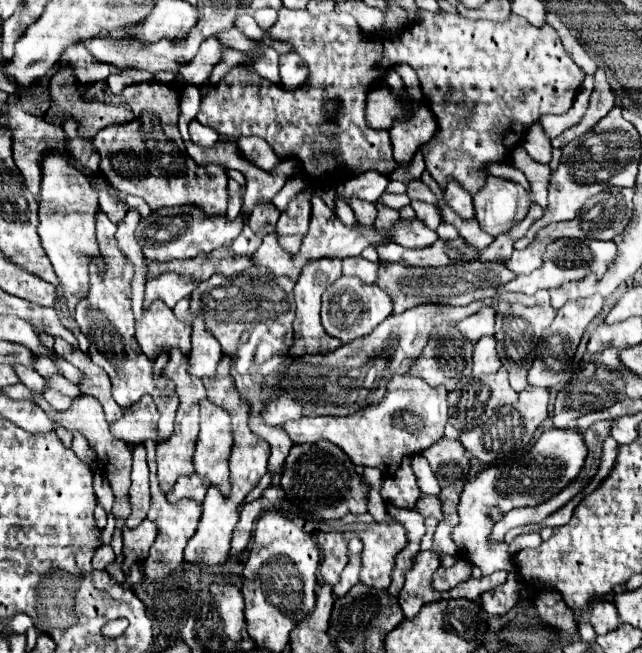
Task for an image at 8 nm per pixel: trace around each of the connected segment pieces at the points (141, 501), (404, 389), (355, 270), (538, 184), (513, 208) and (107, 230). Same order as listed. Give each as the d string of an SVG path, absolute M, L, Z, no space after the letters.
M142 446L134 448L134 464L132 464L132 488L130 488L130 504L132 514L126 520L128 528L136 528L148 514L150 508L150 492L148 492L148 464L146 450Z
M394 376L380 404L368 406L344 418L316 416L286 422L284 430L294 444L316 444L318 440L328 440L340 446L354 464L374 466L386 476L392 476L398 470L402 458L418 454L442 438L444 426L448 422L446 394L448 392L444 386L430 386L418 376Z
M360 256L356 258L344 258L342 260L342 272L344 276L356 276L360 278L364 284L374 284L377 278L378 264L376 262L368 262Z
M516 152L514 156L514 166L518 170L524 172L524 176L528 178L530 182L530 192L532 192L532 200L546 208L548 200L546 200L546 194L548 194L548 184L550 184L550 168L546 164L540 164L540 162L534 162L526 152Z
M488 176L488 184L474 196L476 220L492 236L508 232L530 204L530 194L520 184L498 176Z
M98 212L96 216L96 238L100 244L102 258L106 262L106 272L104 278L100 278L96 272L92 272L92 288L86 298L82 298L76 306L76 322L80 330L86 334L90 340L88 354L94 364L102 366L110 380L112 380L112 394L114 400L126 408L140 400L144 394L154 396L158 412L162 412L160 420L160 430L158 430L158 442L168 440L174 432L174 416L178 410L178 400L174 394L172 380L164 372L154 372L154 360L148 360L148 356L130 356L136 350L136 340L134 340L134 316L132 316L132 306L130 306L130 280L134 274L132 264L116 248L114 240L116 226L104 216L104 212Z

